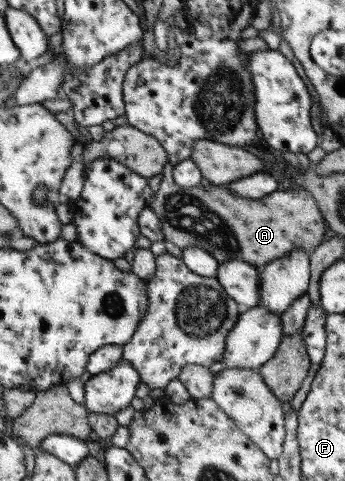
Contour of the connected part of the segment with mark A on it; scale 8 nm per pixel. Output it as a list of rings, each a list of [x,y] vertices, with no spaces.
[[[163,174],[163,180],[159,182],[159,188],[154,192],[155,202],[151,202],[150,208],[159,218],[163,237],[171,240],[179,249],[197,246],[204,252],[211,255],[217,263],[229,260],[244,261],[256,268],[266,266],[270,261],[281,258],[286,253],[290,253],[295,247],[303,249],[308,255],[312,253],[319,243],[323,242],[325,234],[324,218],[320,216],[320,210],[315,199],[309,191],[299,187],[294,190],[273,192],[261,197],[260,199],[239,198],[233,191],[225,186],[192,187],[179,186],[171,180],[171,174]]]

